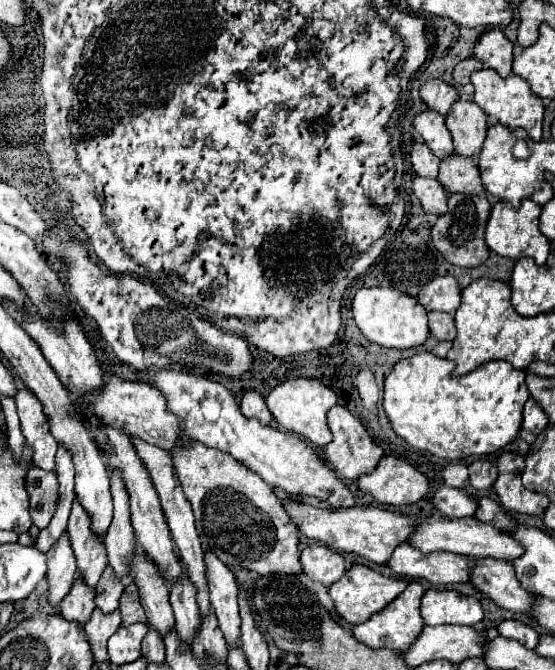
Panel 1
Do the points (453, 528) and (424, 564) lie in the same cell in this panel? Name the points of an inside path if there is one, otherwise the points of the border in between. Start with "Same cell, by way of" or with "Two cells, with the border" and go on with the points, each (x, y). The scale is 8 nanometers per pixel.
Two cells, with the border (408, 542), (416, 547), (416, 549), (422, 551), (422, 553), (448, 552), (465, 555), (475, 560)

